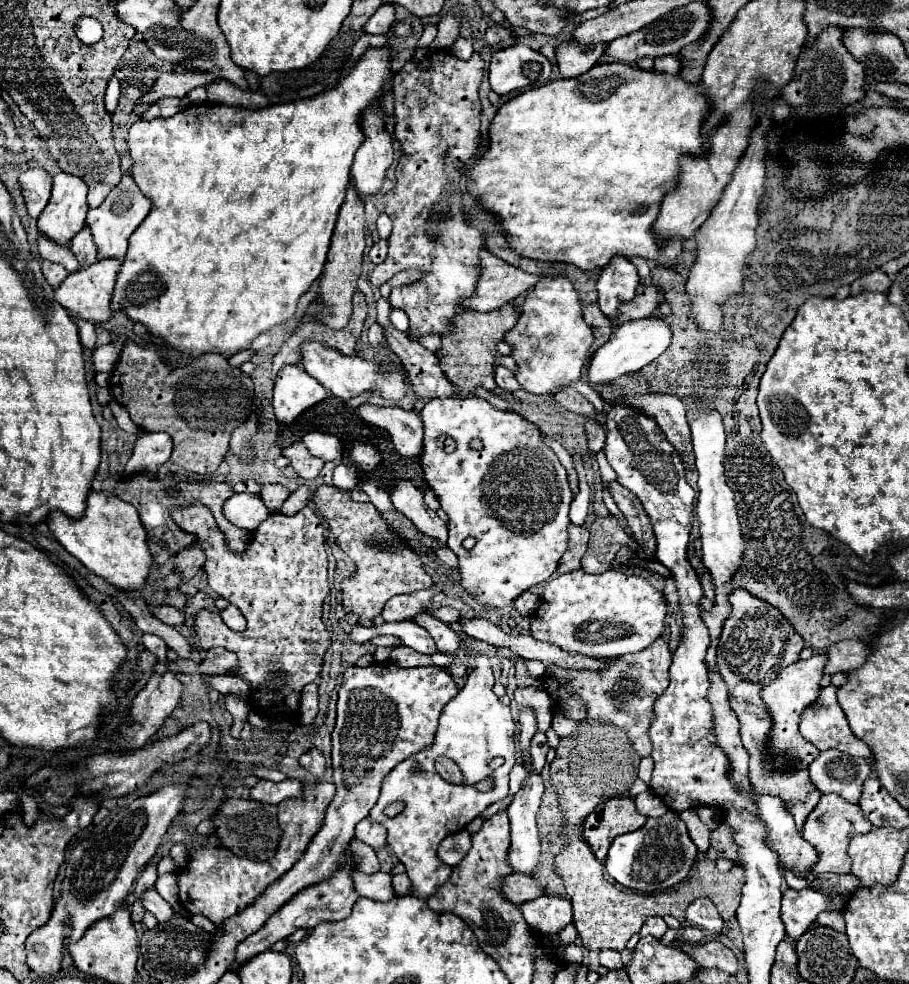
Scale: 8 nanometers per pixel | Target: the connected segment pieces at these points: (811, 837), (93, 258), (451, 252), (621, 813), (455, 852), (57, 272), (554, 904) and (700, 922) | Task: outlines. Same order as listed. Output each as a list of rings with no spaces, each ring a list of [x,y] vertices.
[[[822,795],[820,803],[816,805],[816,809],[808,815],[806,823],[804,823],[804,831],[802,837],[816,847],[818,851],[818,863],[814,867],[816,873],[848,873],[850,871],[850,857],[848,857],[848,843],[854,835],[860,833],[870,833],[872,831],[872,823],[864,817],[864,813],[860,811],[858,805],[844,801],[840,795]]]
[[[84,227],[72,241],[70,241],[70,251],[76,255],[76,259],[80,261],[80,267],[86,267],[86,265],[92,265],[98,261],[98,251],[96,251],[96,245],[92,241],[92,235],[90,235],[90,229]]]
[[[432,51],[420,61],[408,61],[402,71],[396,73],[394,79],[394,115],[396,129],[394,135],[402,145],[404,157],[396,169],[396,187],[386,195],[386,215],[392,219],[392,235],[388,239],[388,259],[382,265],[376,265],[370,283],[380,287],[398,271],[416,267],[424,269],[424,277],[408,287],[396,287],[390,293],[390,305],[394,309],[402,309],[410,319],[410,335],[414,341],[420,335],[438,333],[450,329],[448,321],[458,313],[458,301],[470,297],[478,283],[480,267],[478,267],[478,251],[484,247],[484,239],[480,231],[472,229],[468,221],[462,217],[462,189],[458,183],[462,181],[464,167],[476,157],[480,145],[480,99],[478,87],[484,75],[484,61],[478,53],[470,57],[470,61],[462,61],[454,57],[450,51]]]
[[[612,797],[586,817],[584,837],[592,847],[596,859],[604,861],[610,843],[614,837],[640,829],[646,823],[646,817],[636,811],[632,797]]]
[[[462,829],[462,831],[458,831],[454,835],[448,835],[444,839],[444,843],[438,847],[438,857],[446,865],[454,867],[468,851],[470,851],[470,833],[466,829]]]
[[[42,261],[42,273],[54,289],[60,287],[60,283],[68,277],[68,271],[64,267],[60,267],[58,263],[52,263],[52,261]]]
[[[542,895],[536,901],[522,903],[520,911],[538,935],[554,935],[572,923],[572,907],[564,897]]]
[[[696,899],[688,911],[686,911],[686,917],[688,917],[688,923],[690,925],[696,925],[704,931],[712,931],[712,933],[726,933],[726,925],[724,921],[720,919],[714,903],[710,903],[708,899]]]

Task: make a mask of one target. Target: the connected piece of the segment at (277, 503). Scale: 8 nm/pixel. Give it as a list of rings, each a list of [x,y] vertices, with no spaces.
[[[276,483],[264,485],[260,497],[262,497],[262,501],[264,501],[264,505],[268,507],[270,513],[278,513],[282,503],[284,503],[284,499],[288,497],[288,489],[284,489],[282,485],[276,485]]]

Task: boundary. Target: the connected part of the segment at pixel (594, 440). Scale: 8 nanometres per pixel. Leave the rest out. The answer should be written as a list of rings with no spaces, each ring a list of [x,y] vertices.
[[[586,417],[584,427],[586,427],[586,437],[588,437],[588,449],[592,455],[596,455],[600,449],[604,449],[606,429],[602,425],[598,425],[594,417]]]

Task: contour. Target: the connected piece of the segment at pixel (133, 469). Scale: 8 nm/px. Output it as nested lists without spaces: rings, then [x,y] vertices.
[[[142,433],[142,437],[136,441],[132,459],[126,465],[126,473],[138,473],[138,471],[154,471],[162,463],[170,459],[172,453],[172,437],[166,433]]]

